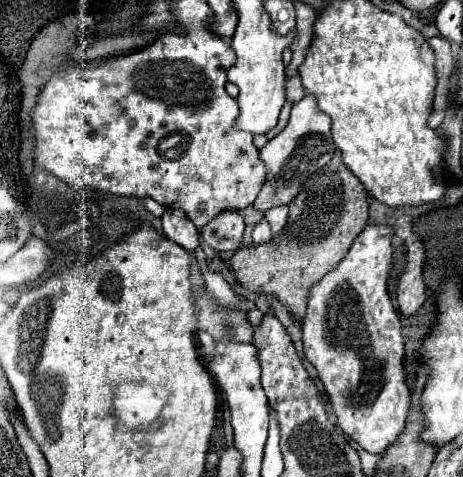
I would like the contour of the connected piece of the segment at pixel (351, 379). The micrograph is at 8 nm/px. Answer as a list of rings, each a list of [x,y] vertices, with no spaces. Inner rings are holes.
[[[368,225],[350,247],[348,255],[328,271],[308,295],[306,315],[302,319],[304,355],[316,367],[318,377],[330,397],[336,427],[350,435],[368,453],[380,455],[392,445],[404,429],[410,409],[410,389],[404,375],[404,341],[398,313],[388,295],[388,277],[392,269],[392,237],[388,225]]]

